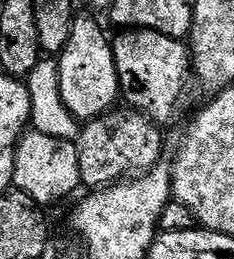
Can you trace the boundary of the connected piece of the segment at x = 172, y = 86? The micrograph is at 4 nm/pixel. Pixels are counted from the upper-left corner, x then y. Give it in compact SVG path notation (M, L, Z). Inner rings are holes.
M125 31L118 41L112 42L113 58L117 64L120 92L130 106L144 113L158 126L165 124L177 113L177 100L185 89L185 80L191 77L191 53L180 40L148 31Z

